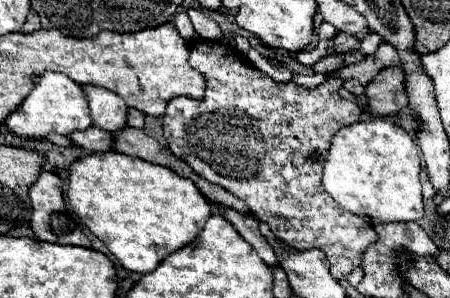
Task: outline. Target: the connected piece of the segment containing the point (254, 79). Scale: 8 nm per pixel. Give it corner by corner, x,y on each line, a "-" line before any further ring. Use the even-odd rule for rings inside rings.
190,40
190,50
192,50
192,54
190,54
190,64
192,64
192,68
196,68
198,72
204,74
208,88
206,88
206,96
204,96
202,100
194,100
194,98
172,98
172,100
168,102
166,114
164,114
164,138
166,138
166,142
168,142
168,148
170,148
180,160
184,160
186,164
190,164
190,166
192,166
200,176
204,176
208,182
214,182
214,184
226,188
228,192
232,192
234,196
238,196
240,200
244,200
244,202
248,204
250,212
252,212
258,220
266,222
266,224
270,226
270,230
274,232
274,236
280,238
282,242
290,244
292,248
298,248
298,250
308,250
308,248
318,248
318,250
322,250
322,252
326,254
326,258
328,258
330,274
332,274
336,280
346,280
346,278
352,274
352,270
356,270
356,268
362,266
362,256
364,256
366,248
378,240
378,234
376,234
374,228
372,228
370,224
366,224
360,216
356,216
356,214
344,210
340,204
336,204
336,200
334,200
334,198
324,190
324,186
322,186
322,162
310,162
310,160
308,160
310,152
314,152
314,150
318,150
322,156
326,156
326,152
328,152
328,148
330,148
332,136
334,136
340,128
358,122
360,116
362,116
362,110
360,110
360,106
358,106
356,102
346,100
346,98
342,98
342,96
338,94
338,90
340,90
340,86
343,85
344,80
335,77
329,81
325,81
324,84
320,84
320,86
314,88
314,90
306,90
306,88
302,88
302,86
296,86
294,82
288,82
288,84
278,84
278,82
274,82
268,74
256,70
256,68
250,66
244,58
238,58
240,52
238,52
234,46
224,44
224,40
220,40
220,42
212,42
212,40

